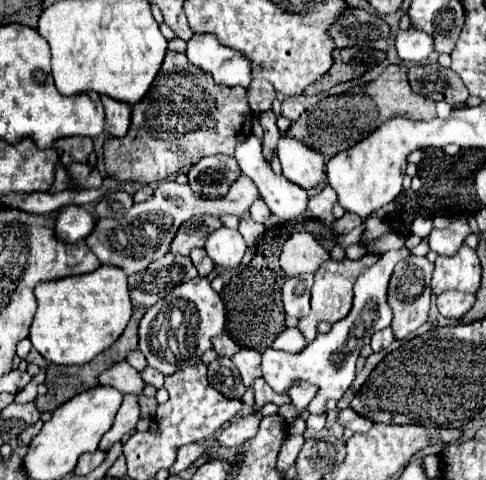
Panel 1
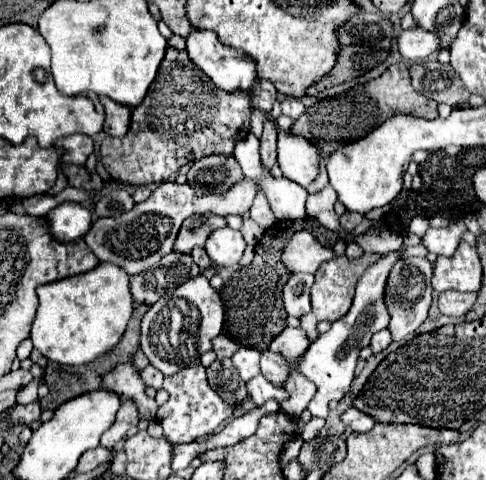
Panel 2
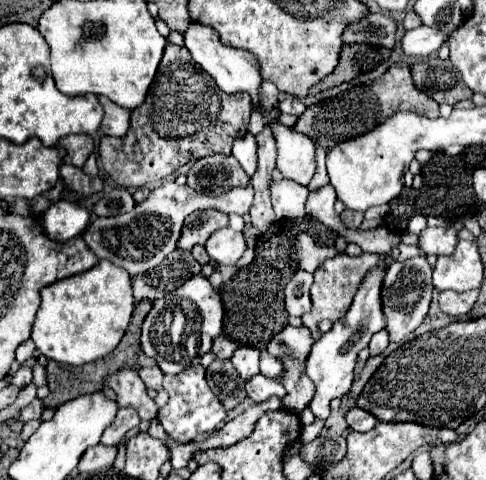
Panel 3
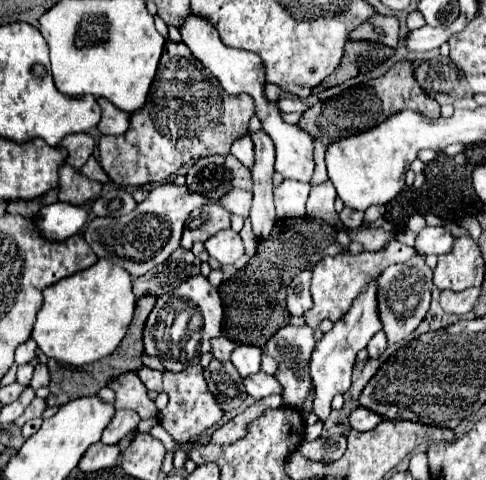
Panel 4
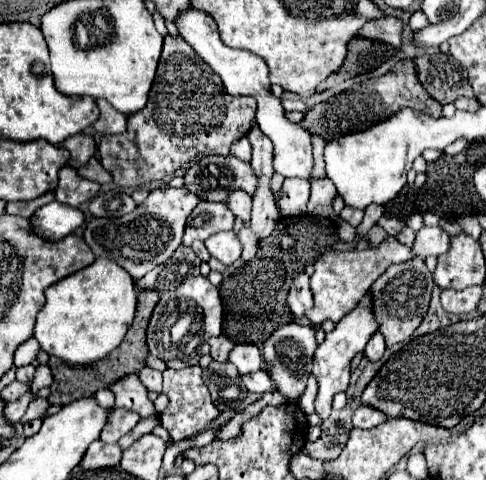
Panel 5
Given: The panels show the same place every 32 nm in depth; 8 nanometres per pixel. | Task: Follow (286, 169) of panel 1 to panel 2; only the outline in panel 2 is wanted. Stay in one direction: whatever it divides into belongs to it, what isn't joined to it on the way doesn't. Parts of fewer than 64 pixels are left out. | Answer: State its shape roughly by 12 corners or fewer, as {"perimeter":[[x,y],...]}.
{"perimeter":[[278,130],[278,164],[308,188],[320,152],[306,138]]}

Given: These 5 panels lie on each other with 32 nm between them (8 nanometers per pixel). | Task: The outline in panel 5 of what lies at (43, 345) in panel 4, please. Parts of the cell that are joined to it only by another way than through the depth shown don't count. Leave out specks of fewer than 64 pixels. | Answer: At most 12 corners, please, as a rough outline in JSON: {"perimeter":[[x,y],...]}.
{"perimeter":[[94,264],[52,284],[34,338],[88,364],[124,340],[132,276]]}

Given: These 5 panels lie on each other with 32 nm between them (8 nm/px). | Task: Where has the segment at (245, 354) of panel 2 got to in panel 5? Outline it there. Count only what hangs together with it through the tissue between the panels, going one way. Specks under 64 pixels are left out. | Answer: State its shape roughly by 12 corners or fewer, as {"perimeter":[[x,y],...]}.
{"perimeter":[[238,344],[230,362],[242,376],[258,372],[262,354],[254,344]]}

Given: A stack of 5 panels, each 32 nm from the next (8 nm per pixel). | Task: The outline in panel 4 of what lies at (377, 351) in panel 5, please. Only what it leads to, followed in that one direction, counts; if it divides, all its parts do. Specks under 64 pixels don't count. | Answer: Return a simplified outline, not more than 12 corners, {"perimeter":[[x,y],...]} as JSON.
{"perimeter":[[384,332],[374,334],[368,344],[370,358],[386,350],[388,340]]}

